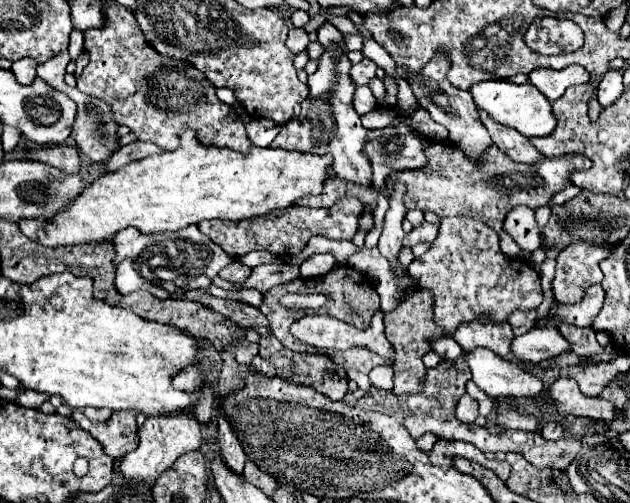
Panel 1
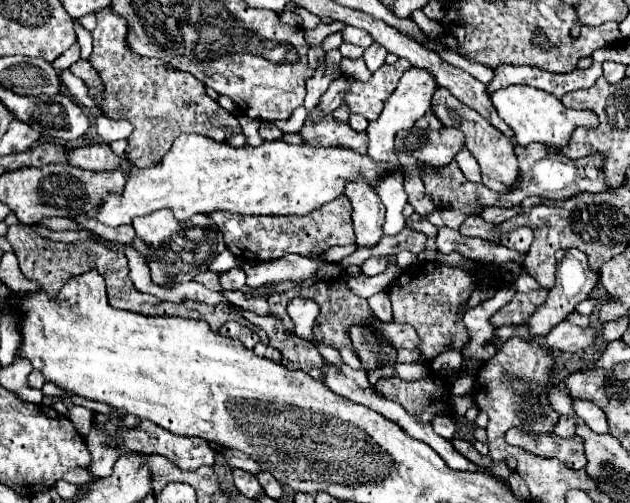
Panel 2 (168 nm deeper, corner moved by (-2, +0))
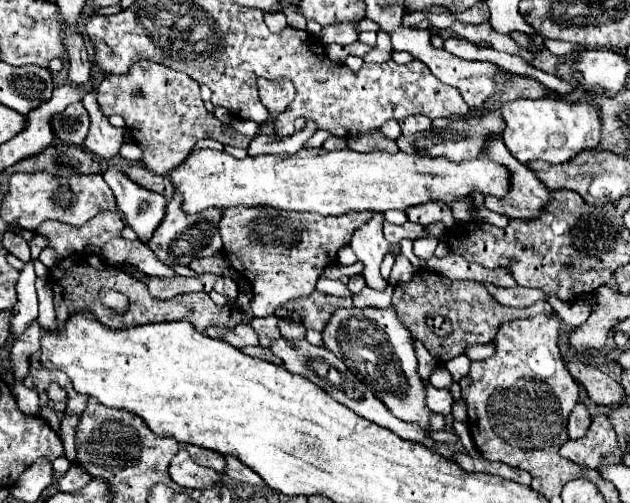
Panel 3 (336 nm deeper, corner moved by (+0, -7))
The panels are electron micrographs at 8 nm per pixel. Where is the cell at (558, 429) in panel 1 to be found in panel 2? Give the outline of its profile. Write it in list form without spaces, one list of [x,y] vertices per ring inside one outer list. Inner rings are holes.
[[[561,416],[559,424],[555,426],[553,432],[555,432],[557,436],[561,436],[561,438],[571,438],[571,436],[575,436],[575,428],[577,428],[575,416]]]

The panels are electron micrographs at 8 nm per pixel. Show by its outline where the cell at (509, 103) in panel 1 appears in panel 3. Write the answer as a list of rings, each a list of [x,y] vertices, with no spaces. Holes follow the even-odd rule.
[[[515,99],[503,103],[501,117],[505,121],[503,141],[511,155],[521,161],[529,163],[535,159],[543,159],[547,163],[567,163],[579,151],[587,147],[595,147],[601,139],[601,123],[597,109],[587,103],[567,103],[559,99]]]

